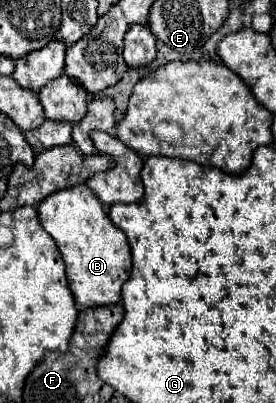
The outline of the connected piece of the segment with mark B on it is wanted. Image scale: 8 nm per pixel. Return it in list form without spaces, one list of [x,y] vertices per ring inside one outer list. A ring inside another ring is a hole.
[[[82,183],[74,185],[74,189],[54,193],[54,197],[48,197],[42,205],[38,205],[38,221],[44,231],[56,241],[64,257],[68,287],[76,303],[80,307],[118,303],[122,283],[130,277],[130,247],[126,235],[114,227],[90,187]]]

